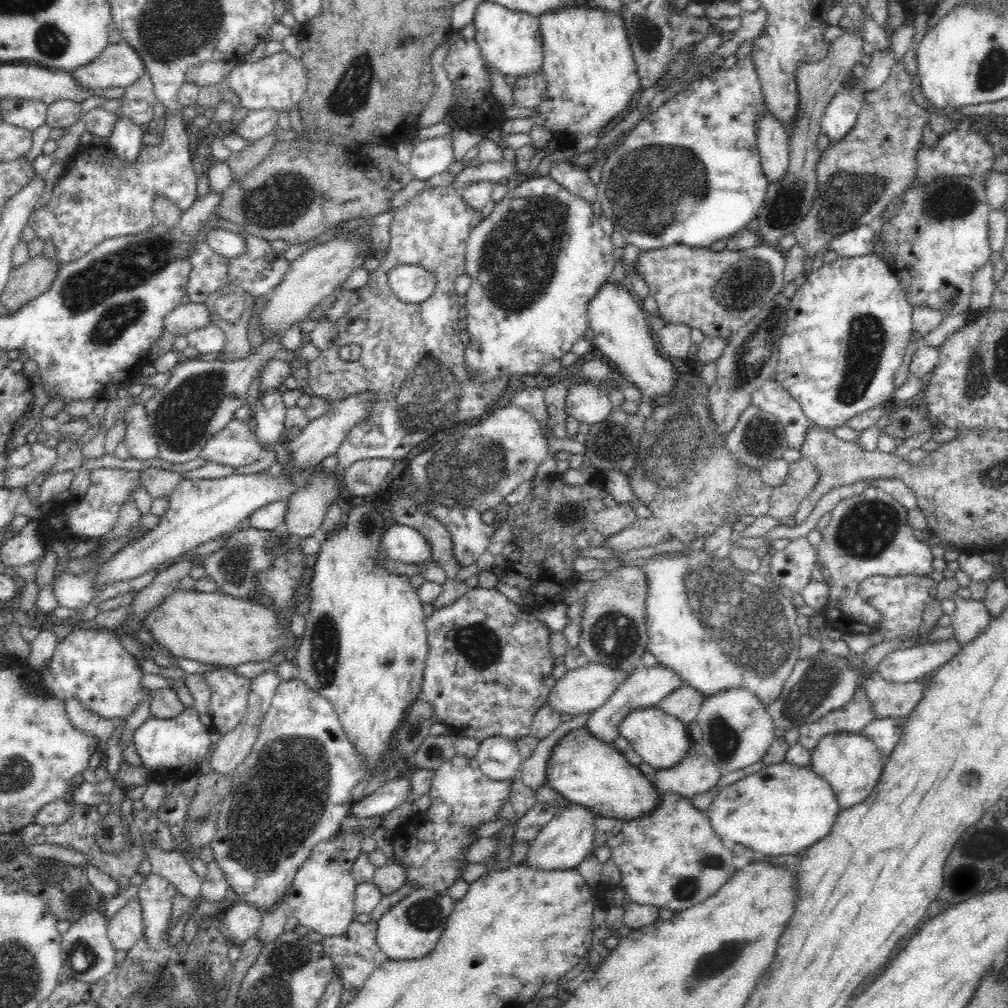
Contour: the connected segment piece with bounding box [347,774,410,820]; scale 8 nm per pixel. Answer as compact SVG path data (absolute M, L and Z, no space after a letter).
M407 774L398 776L383 784L372 794L364 795L354 802L348 810L347 817L354 816L360 820L393 813L400 804L406 802L408 794L410 794L410 781L408 781Z

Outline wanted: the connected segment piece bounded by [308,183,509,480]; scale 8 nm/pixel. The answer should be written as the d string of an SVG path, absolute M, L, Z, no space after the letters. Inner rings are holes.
M452 184L442 187L425 185L424 188L411 197L402 206L393 210L393 218L389 225L389 246L386 256L378 262L377 268L369 273L370 278L365 285L356 288L356 302L344 316L335 321L337 329L336 343L328 352L322 352L309 364L308 392L324 397L328 404L371 390L374 393L374 412L358 423L346 435L337 448L337 470L332 471L342 480L346 469L354 462L371 458L400 458L408 454L412 447L418 447L422 440L432 436L434 432L454 426L456 422L462 425L464 420L484 419L494 410L494 402L502 397L509 378L500 378L486 384L475 384L469 380L469 370L464 359L465 346L460 342L461 330L458 327L459 295L456 294L454 280L466 272L467 240L471 230L484 218L481 210L468 206L462 195ZM417 263L435 276L435 289L428 300L421 304L405 304L396 298L387 279L388 272L399 264ZM353 318L364 318L367 330L362 334L350 334L346 330L346 322ZM346 345L360 345L362 354L356 362L340 360L339 350Z

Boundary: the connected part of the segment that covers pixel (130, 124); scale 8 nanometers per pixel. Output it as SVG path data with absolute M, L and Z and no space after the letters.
M116 115L112 133L106 138L108 147L123 158L124 162L134 162L142 144L141 125L131 118L119 118Z

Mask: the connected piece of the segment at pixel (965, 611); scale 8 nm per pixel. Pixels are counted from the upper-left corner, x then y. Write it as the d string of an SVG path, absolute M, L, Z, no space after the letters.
M956 593L950 597L956 604L956 611L952 616L953 635L966 644L974 640L993 620L990 610L986 608L983 600L974 598L964 599Z

